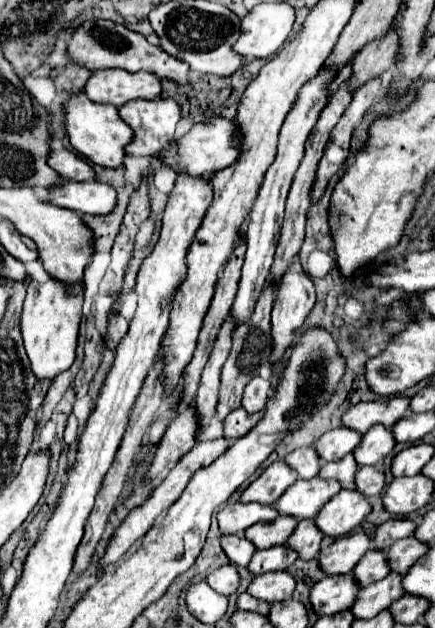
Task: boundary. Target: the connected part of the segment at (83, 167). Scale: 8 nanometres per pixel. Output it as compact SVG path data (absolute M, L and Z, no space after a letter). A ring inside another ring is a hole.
M56 150L50 154L48 164L64 178L64 180L94 180L96 172L90 162L86 162L80 154L72 150Z

